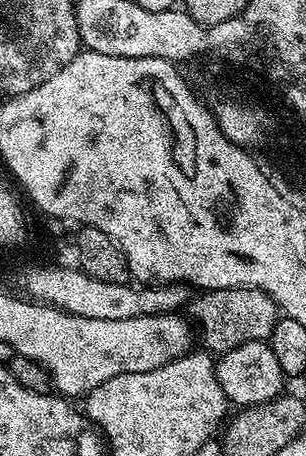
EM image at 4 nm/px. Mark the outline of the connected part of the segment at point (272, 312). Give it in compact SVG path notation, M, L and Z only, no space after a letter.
M255 287L203 290L195 294L189 303L188 312L196 328L197 338L198 335L202 338L201 346L210 353L231 351L252 341L269 340L280 318L278 305L273 297Z

